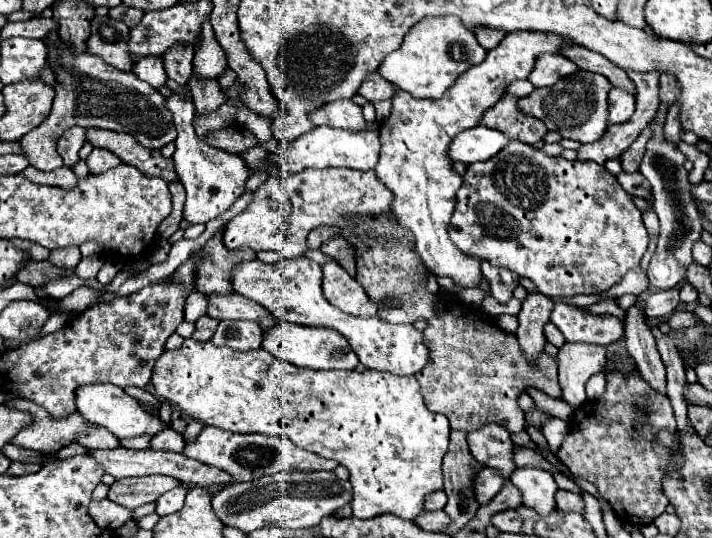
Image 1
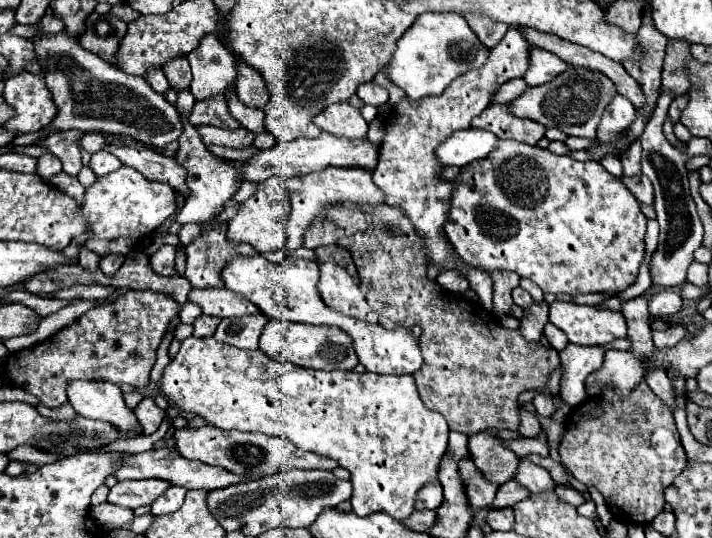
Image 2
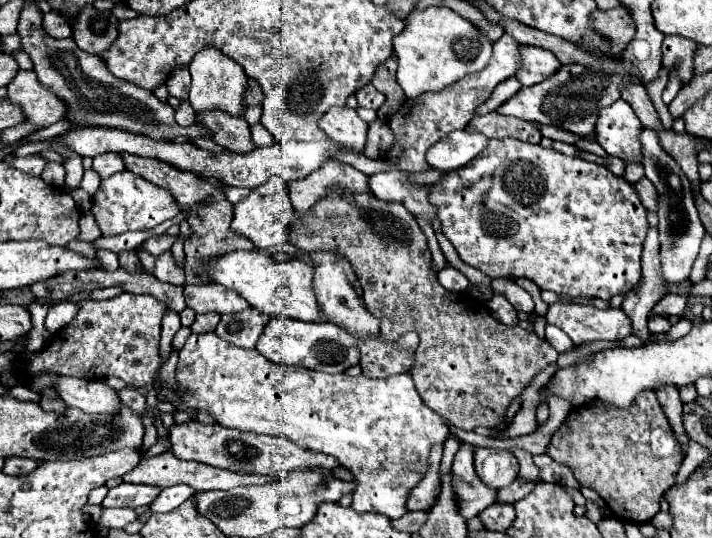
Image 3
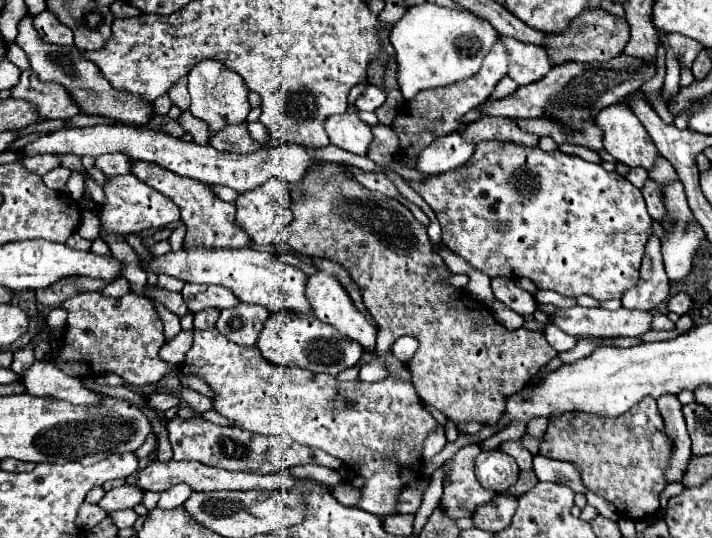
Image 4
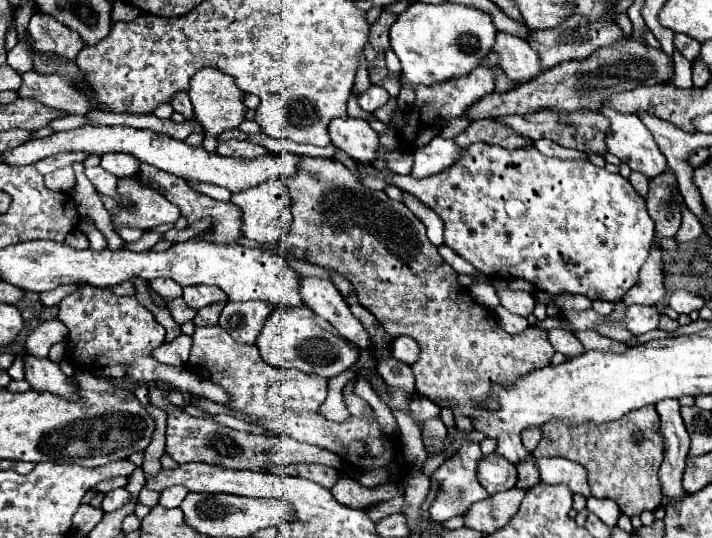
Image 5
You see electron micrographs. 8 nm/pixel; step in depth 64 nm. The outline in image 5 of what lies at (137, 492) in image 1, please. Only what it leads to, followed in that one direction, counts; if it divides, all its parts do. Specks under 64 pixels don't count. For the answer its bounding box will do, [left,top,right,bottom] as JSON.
[102,488,132,512]

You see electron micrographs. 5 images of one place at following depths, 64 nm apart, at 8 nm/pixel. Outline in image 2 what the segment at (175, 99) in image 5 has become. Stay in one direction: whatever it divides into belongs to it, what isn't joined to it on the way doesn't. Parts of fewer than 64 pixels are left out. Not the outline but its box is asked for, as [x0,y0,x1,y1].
[164,56,192,90]

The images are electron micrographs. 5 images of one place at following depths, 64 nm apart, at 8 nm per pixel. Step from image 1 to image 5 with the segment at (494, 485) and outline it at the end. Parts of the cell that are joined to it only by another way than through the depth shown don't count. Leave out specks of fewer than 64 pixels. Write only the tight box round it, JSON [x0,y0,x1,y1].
[430,430,488,522]

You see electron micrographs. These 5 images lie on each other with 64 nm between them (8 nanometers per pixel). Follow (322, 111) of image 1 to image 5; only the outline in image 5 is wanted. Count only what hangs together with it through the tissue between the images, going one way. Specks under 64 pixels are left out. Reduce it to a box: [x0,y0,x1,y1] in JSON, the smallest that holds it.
[328,118,378,164]

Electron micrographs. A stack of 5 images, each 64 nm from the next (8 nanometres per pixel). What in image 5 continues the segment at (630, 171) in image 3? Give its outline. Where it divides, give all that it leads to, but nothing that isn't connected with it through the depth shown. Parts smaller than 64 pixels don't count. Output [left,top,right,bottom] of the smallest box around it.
[630,172,648,198]

